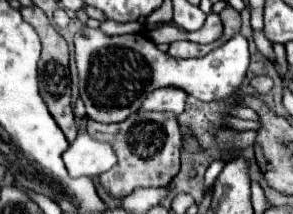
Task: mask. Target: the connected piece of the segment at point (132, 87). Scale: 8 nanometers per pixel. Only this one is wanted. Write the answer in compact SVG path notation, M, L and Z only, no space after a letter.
M83 26L75 34L75 58L79 70L79 96L87 108L87 118L103 124L123 122L129 114L137 112L143 98L157 88L179 88L199 100L225 100L233 96L247 72L249 50L247 40L235 34L223 46L203 58L177 60L161 52L143 34L105 36L101 30Z

